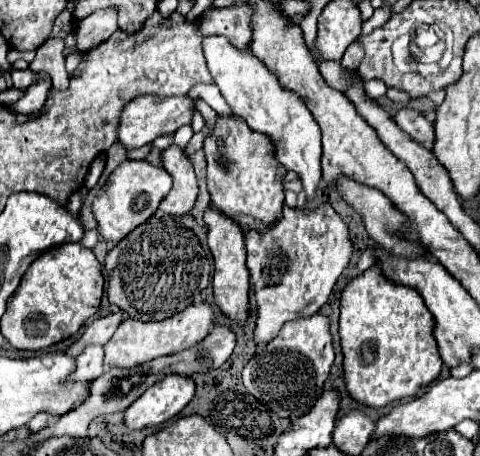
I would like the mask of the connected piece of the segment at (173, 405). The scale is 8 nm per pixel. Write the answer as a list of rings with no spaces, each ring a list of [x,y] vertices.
[[[170,374],[164,380],[150,386],[132,406],[124,412],[124,424],[128,430],[142,430],[160,426],[174,418],[194,396],[194,380],[178,378]]]

